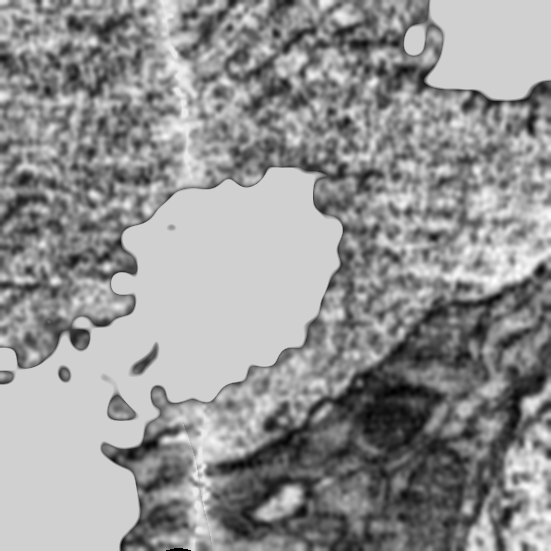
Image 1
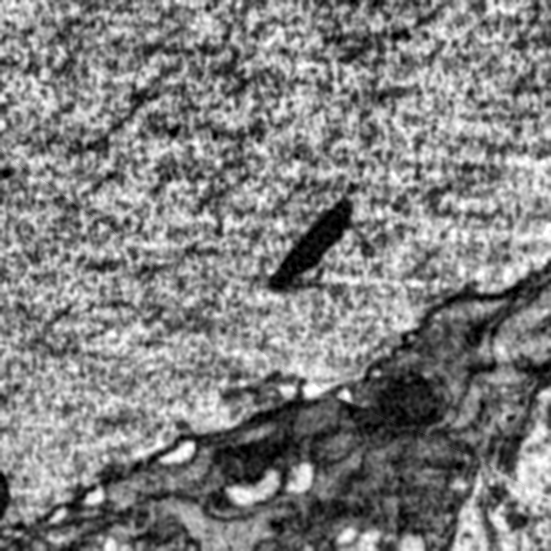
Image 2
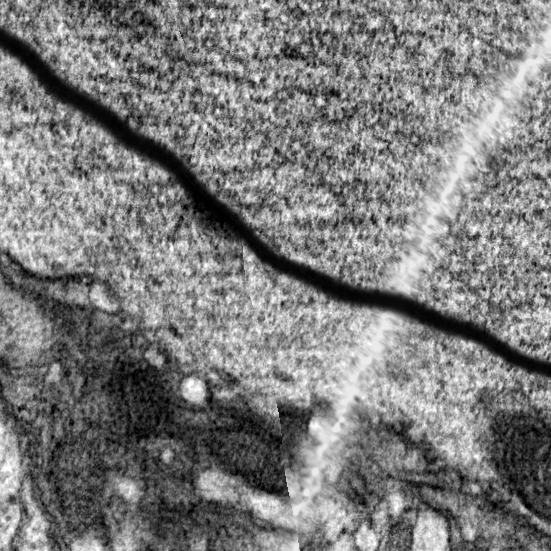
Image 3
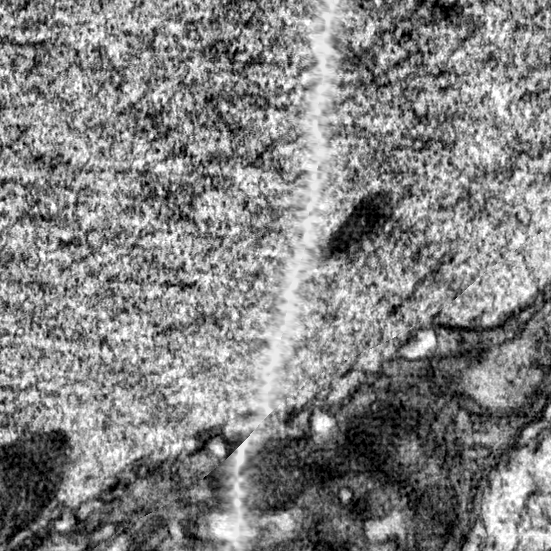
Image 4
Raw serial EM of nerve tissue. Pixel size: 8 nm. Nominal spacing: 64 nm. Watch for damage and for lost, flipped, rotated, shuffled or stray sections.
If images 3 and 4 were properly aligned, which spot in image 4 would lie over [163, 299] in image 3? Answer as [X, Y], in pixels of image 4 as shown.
[383, 326]

